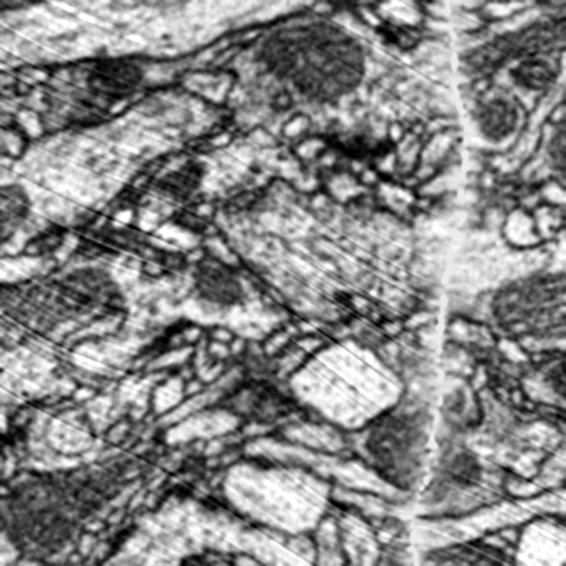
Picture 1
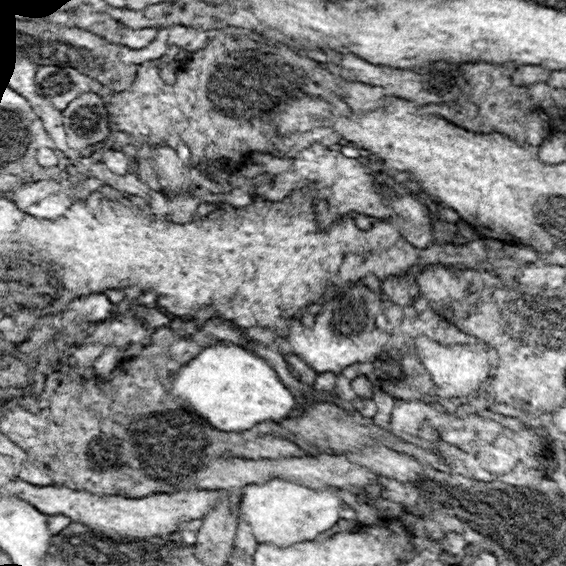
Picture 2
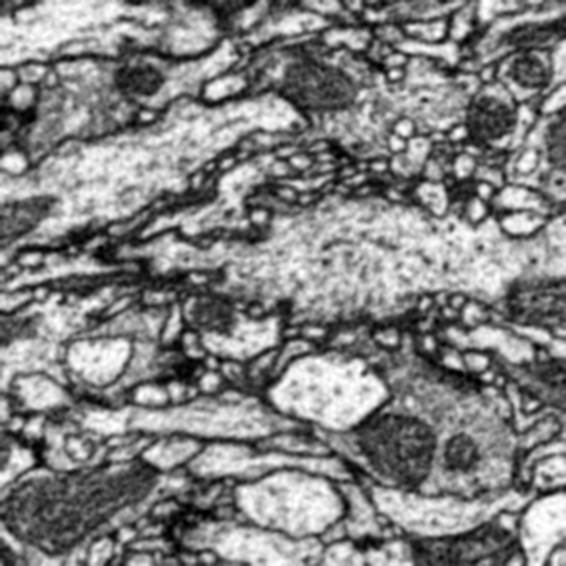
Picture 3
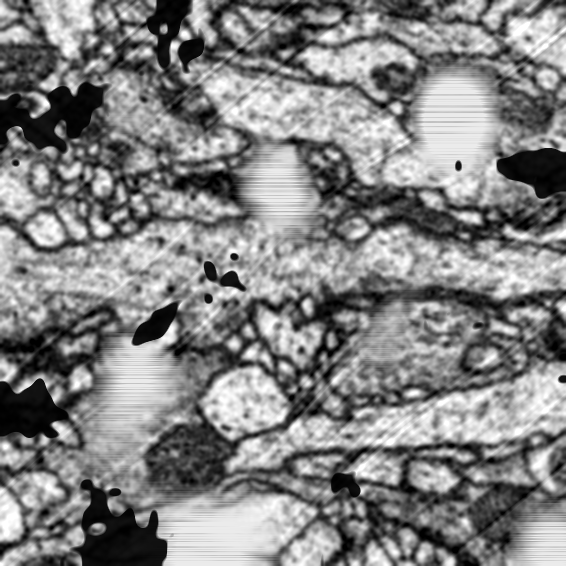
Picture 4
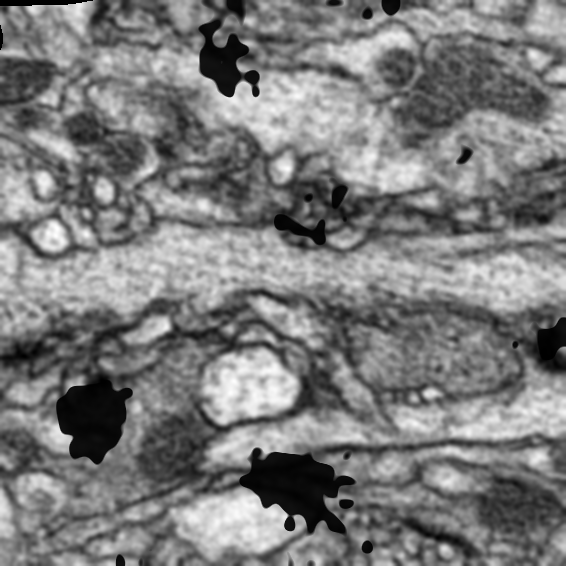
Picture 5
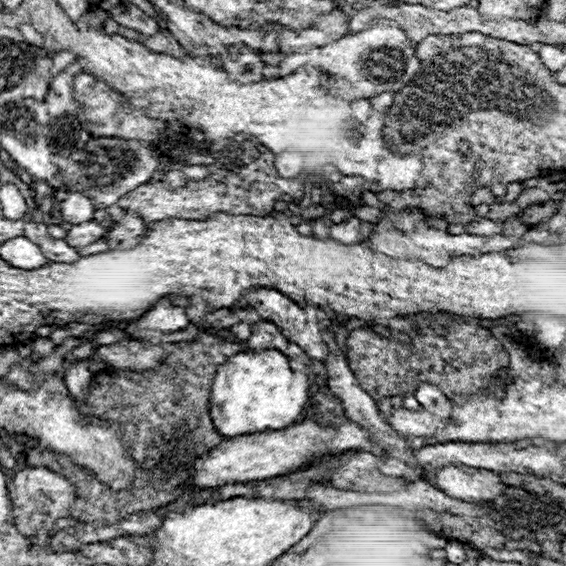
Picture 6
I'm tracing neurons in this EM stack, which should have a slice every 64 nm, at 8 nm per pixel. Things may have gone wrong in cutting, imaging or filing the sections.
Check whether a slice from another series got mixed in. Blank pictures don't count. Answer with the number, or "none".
none

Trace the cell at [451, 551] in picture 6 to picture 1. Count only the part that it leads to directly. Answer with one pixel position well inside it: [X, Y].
[86, 543]

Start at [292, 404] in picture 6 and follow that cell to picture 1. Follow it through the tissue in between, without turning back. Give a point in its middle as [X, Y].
[348, 383]

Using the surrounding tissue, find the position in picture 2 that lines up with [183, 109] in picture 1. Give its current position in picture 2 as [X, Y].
[391, 121]

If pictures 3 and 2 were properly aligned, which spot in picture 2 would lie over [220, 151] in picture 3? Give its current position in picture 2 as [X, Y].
[354, 141]

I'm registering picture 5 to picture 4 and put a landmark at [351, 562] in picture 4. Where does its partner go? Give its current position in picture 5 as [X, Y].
[355, 565]

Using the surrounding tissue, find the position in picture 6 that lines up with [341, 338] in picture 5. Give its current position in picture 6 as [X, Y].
[343, 347]

